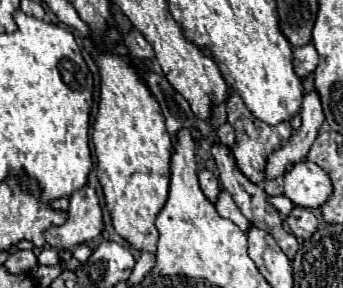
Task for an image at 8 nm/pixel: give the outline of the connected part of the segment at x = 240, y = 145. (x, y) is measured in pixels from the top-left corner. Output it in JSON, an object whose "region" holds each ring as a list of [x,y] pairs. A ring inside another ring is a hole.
{"region":[[[231,94],[227,98],[227,122],[235,128],[235,146],[231,146],[231,152],[237,160],[237,166],[239,170],[255,184],[261,184],[263,182],[263,170],[265,170],[265,162],[267,162],[267,154],[277,150],[289,136],[291,136],[291,124],[289,122],[279,122],[275,126],[269,126],[261,120],[257,120],[245,106],[245,102],[239,98],[239,94]]]}

